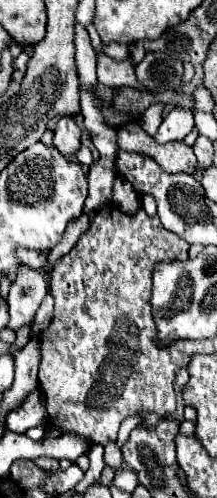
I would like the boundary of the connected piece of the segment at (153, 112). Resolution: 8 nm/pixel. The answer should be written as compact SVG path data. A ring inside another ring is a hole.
M158 103L158 105L150 105L144 113L142 113L142 119L140 119L140 125L142 125L142 129L146 131L146 133L150 133L150 135L156 135L156 131L158 131L158 125L162 123L162 103Z

